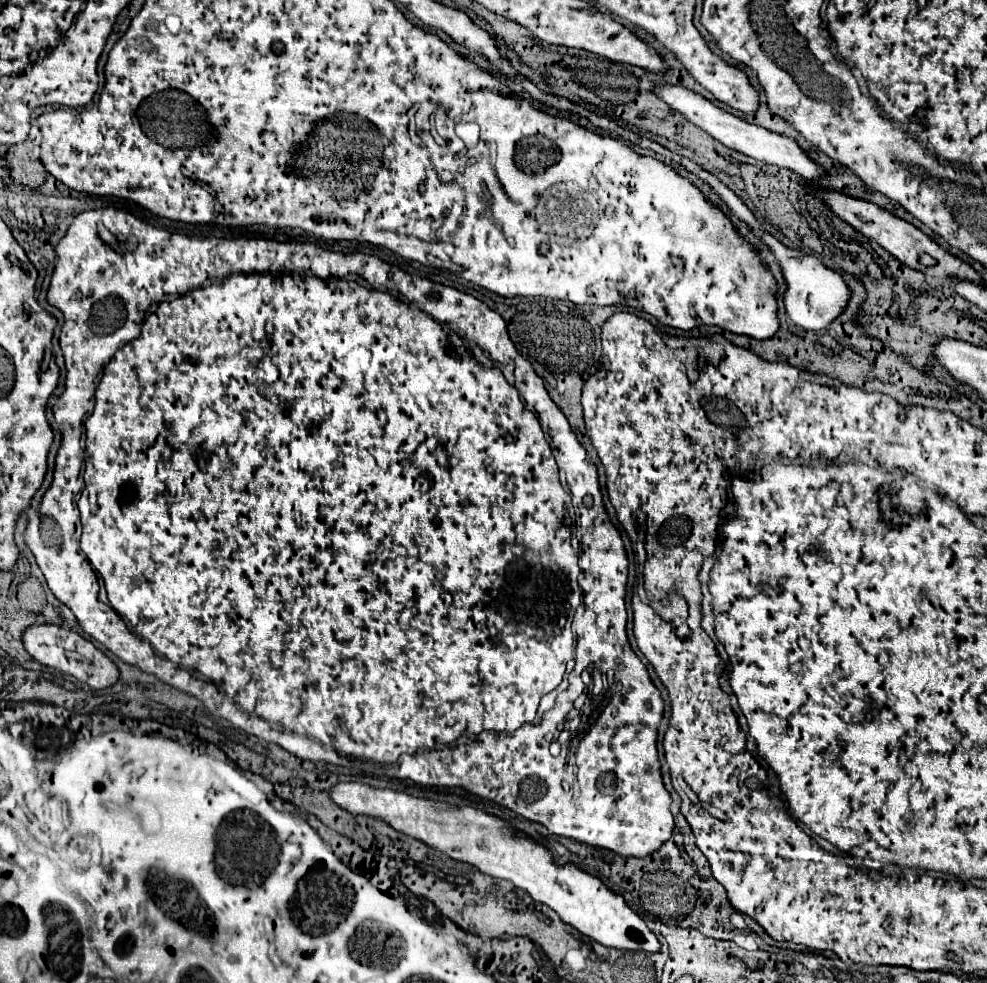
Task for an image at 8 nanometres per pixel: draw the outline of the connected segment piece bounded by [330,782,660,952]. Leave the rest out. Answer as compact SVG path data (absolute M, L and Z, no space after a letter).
M358 782L336 784L330 790L330 798L352 816L380 818L396 832L416 838L432 850L438 850L458 862L472 864L482 874L512 882L516 888L528 892L532 900L550 906L564 924L576 928L580 934L600 942L602 946L632 952L660 952L658 938L620 894L614 894L596 876L582 872L574 864L556 866L550 850L526 836L516 836L516 832L508 828L508 822L496 816L470 806L450 806L444 802L414 798L406 792L378 790Z

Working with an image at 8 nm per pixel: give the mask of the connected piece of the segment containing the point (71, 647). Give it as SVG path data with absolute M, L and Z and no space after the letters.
M40 624L40 626L28 626L22 634L22 644L24 650L40 664L56 668L60 672L72 674L76 680L88 684L94 690L110 688L118 682L120 672L116 664L102 652L98 650L90 640L82 638L78 632L70 628L60 628L60 626L50 626L50 624Z

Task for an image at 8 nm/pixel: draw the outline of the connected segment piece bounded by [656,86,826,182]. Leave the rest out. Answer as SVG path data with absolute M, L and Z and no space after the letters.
M662 86L662 88L656 88L656 96L660 96L670 108L680 112L686 120L690 120L692 124L696 124L698 128L708 132L712 138L716 138L718 142L722 142L730 150L742 152L742 154L746 154L746 156L750 156L754 160L762 160L766 164L776 164L780 168L792 170L792 172L800 174L808 182L816 182L816 180L826 176L826 172L802 152L802 148L798 146L798 142L794 138L770 132L770 130L766 130L762 126L750 124L750 122L746 122L742 118L736 118L730 112L716 108L710 100L702 98L700 94L696 94L696 92L688 90L688 88L682 88L682 86Z

